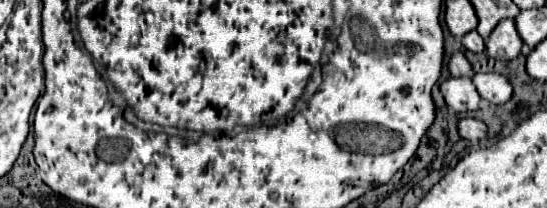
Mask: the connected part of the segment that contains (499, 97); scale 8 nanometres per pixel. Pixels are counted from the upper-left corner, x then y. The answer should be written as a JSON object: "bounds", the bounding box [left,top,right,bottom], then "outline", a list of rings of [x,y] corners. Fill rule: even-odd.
{"bounds":[473,74,513,104],"outline":[[[475,74],[473,84],[481,98],[491,104],[505,104],[513,94],[509,80],[501,74]]]}

